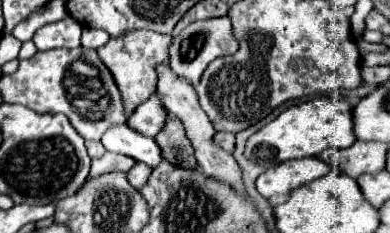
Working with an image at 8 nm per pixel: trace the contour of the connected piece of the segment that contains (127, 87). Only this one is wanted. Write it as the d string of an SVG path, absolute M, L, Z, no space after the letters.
M130 31L130 33L124 33L122 37L112 37L106 45L98 49L100 59L112 71L116 85L122 93L126 115L130 115L142 101L146 101L150 95L156 93L156 69L154 67L160 61L168 61L170 39L172 39L170 35L160 35L154 31Z

